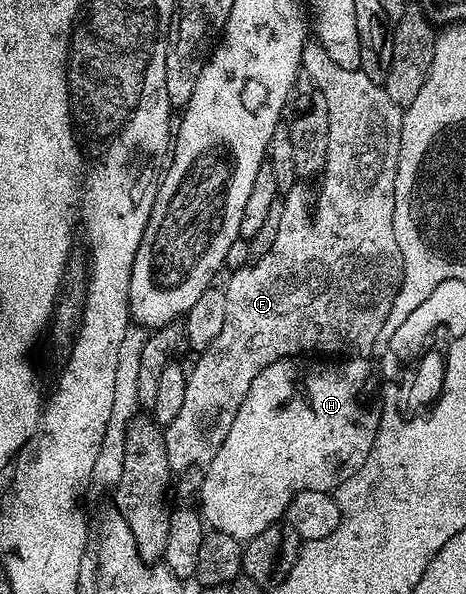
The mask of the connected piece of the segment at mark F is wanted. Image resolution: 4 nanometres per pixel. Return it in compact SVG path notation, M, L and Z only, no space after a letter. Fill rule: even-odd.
M320 43L306 44L305 48L301 50L301 69L303 70L304 76L308 78L313 86L315 86L315 88L319 91L323 91L323 99L327 99L327 159L325 160L324 169L322 169L319 174L321 190L318 191L317 198L315 198L313 201L312 195L309 194L303 186L301 186L304 184L294 184L293 188L284 194L283 215L282 219L280 220L279 231L276 232L275 241L273 244L271 244L270 249L261 256L258 256L252 263L244 265L242 269L232 270L232 272L228 274L229 282L224 282L223 285L225 290L225 298L227 299L227 315L223 322L223 328L219 330L219 336L215 338L215 343L211 343L211 347L204 349L203 352L201 352L201 354L196 358L197 362L194 363L193 369L191 365L191 368L188 370L187 392L185 398L183 398L183 407L180 409L179 415L175 415L175 419L171 419L171 423L167 426L164 426L163 429L165 434L165 446L167 447L167 463L169 464L170 470L177 475L185 473L185 471L188 469L196 469L198 467L208 466L209 460L217 454L219 447L223 447L223 439L227 439L227 431L231 431L231 423L235 423L235 415L239 415L239 407L243 407L243 399L247 399L247 391L251 391L251 383L255 379L255 375L259 375L259 371L263 371L263 367L271 367L271 363L275 363L276 361L297 359L302 355L325 355L321 353L337 353L333 355L336 355L341 359L348 359L350 357L365 357L366 355L369 355L369 352L371 352L373 348L376 350L379 342L381 341L383 323L387 323L387 315L391 315L391 307L395 303L395 295L401 286L401 280L403 279L403 255L399 251L399 243L395 243L395 223L393 220L395 219L395 179L397 178L397 168L399 167L399 147L401 146L401 118L403 116L402 106L391 103L391 99L387 95L385 86L376 85L376 83L374 83L365 73L361 72L360 69L339 67L339 63L335 63L335 59L331 59L331 55L327 55L327 51L320 45Z

